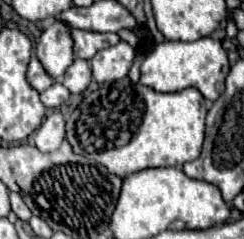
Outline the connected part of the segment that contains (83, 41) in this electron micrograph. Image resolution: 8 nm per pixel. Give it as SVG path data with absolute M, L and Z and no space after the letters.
M71 29L71 37L75 41L73 51L81 59L93 59L95 53L99 53L101 49L107 49L121 41L117 33L97 33L83 29Z

